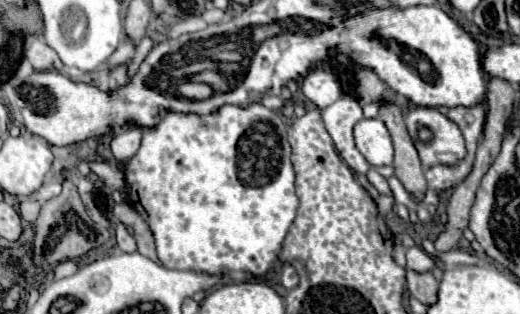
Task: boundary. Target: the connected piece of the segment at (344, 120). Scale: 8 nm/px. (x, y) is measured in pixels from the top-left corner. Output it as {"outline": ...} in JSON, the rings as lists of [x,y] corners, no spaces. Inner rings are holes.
{"outline":[[[342,96],[338,102],[334,102],[322,110],[322,118],[324,118],[328,134],[334,140],[338,154],[346,160],[346,164],[354,172],[366,174],[370,164],[358,152],[358,148],[354,144],[354,136],[352,136],[356,122],[362,120],[362,108],[360,108],[358,100],[352,96]]]}

